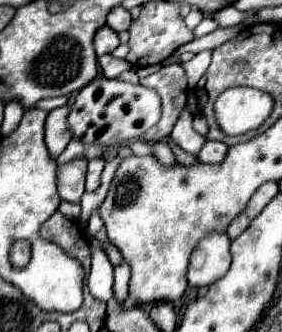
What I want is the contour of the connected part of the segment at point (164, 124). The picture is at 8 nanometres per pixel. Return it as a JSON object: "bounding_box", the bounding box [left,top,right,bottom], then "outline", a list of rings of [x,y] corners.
{"bounding_box":[140,63,186,143],"outline":[[[172,63],[172,65],[164,65],[160,71],[140,79],[140,83],[144,87],[152,87],[158,91],[160,99],[162,99],[162,117],[160,121],[150,127],[142,139],[148,143],[156,143],[162,141],[170,135],[176,119],[180,117],[182,109],[186,107],[186,73],[182,69],[182,65]]]}

